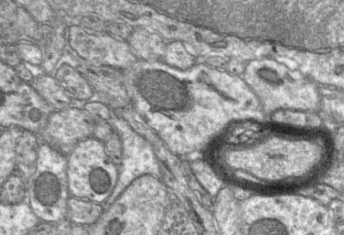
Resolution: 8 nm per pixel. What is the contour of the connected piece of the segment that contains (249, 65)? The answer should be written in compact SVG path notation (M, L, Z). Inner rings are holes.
M271 58L252 60L246 63L241 76L258 96L264 112L271 115L279 109L292 109L318 113L321 109L319 85L297 70L290 70L284 64Z

